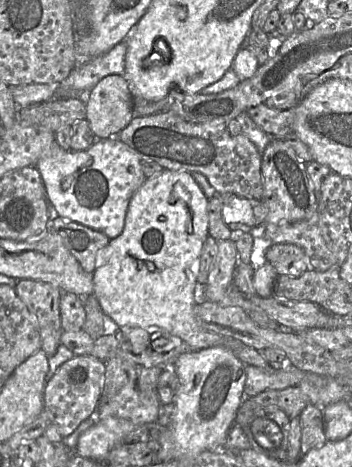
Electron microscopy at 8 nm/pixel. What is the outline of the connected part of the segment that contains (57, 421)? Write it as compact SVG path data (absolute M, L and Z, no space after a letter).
M75 355L63 363L47 382L44 391L44 411L63 438L71 435L90 416L94 416L103 390L106 362L93 355Z

